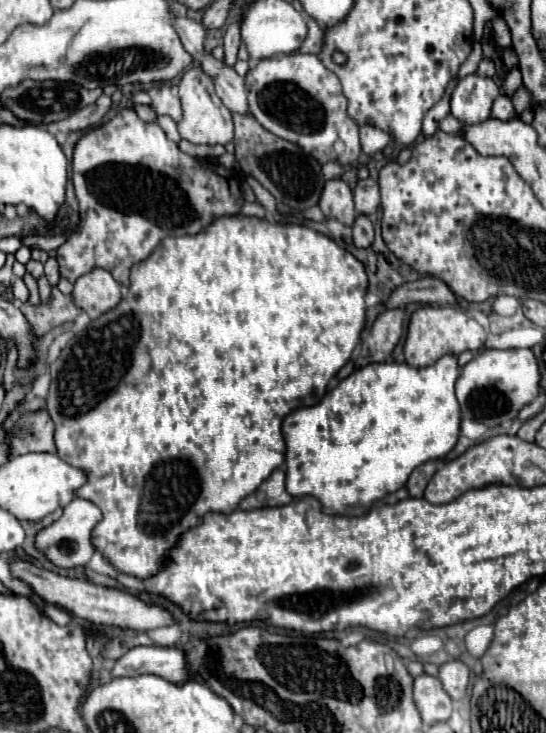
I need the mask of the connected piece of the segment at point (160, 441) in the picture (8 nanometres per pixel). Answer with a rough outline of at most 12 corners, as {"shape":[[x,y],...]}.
{"shape":[[168,236],[50,366],[58,456],[156,574],[284,464],[364,264]]}

